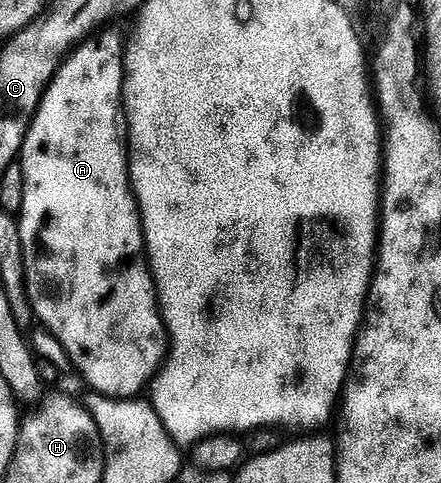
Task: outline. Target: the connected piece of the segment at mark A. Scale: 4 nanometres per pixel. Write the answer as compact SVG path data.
M111 29L104 30L102 33L96 34L94 37L88 38L79 44L66 59L63 60L60 68L55 73L55 78L47 84L46 91L43 92L43 100L39 103L39 109L35 113L35 118L31 120L27 128L27 136L23 142L23 150L21 152L21 162L23 164L23 180L25 181L25 201L23 209L19 212L17 218L19 220L19 228L21 229L21 245L25 253L25 273L27 274L27 296L31 302L31 310L34 318L39 319L44 328L51 332L53 337L57 337L57 341L61 341L61 345L65 349L65 353L69 353L71 358L71 366L77 372L83 374L85 382L91 386L92 392L106 395L109 399L130 399L140 394L139 390L146 388L148 384L154 380L158 370L163 366L169 354L169 336L166 327L163 326L163 317L159 313L159 300L155 294L155 283L151 280L151 268L147 266L147 253L143 242L143 219L139 215L139 202L135 199L135 193L131 189L131 168L129 166L129 147L125 142L125 131L121 126L121 104L123 101L123 57L125 54L124 40L119 40L117 36L111 32Z

